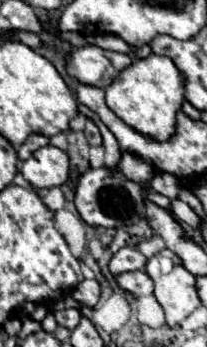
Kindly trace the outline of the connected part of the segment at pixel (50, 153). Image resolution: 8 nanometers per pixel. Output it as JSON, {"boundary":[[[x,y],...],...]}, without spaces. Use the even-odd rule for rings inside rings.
{"boundary":[[[53,145],[37,149],[27,161],[23,161],[23,177],[31,187],[55,187],[69,179],[69,155]]]}

